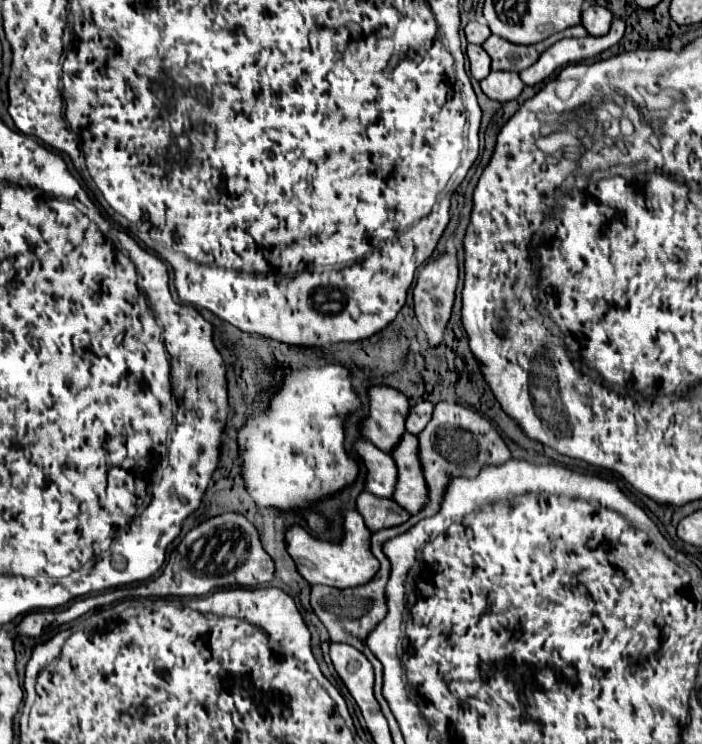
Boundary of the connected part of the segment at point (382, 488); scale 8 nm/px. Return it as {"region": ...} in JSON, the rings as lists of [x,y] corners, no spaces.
{"region":[[[364,439],[354,441],[354,451],[366,467],[366,491],[378,497],[390,497],[392,485],[396,485],[396,465],[392,465],[392,457]]]}

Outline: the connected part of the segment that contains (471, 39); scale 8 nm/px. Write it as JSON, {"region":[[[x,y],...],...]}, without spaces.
{"region":[[[470,21],[464,27],[464,33],[466,33],[468,43],[474,43],[474,45],[482,45],[492,35],[490,29],[488,29],[488,25],[486,23],[480,23],[480,21]]]}

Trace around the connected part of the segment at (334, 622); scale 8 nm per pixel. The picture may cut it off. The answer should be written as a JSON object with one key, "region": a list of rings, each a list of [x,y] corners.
{"region":[[[406,523],[398,525],[398,527],[388,527],[388,529],[380,529],[376,533],[372,533],[372,553],[374,557],[380,561],[380,569],[378,573],[360,587],[350,587],[350,589],[336,589],[336,587],[328,587],[328,585],[312,585],[312,593],[310,593],[310,605],[312,611],[318,615],[318,619],[324,623],[324,627],[330,633],[330,641],[340,641],[340,643],[348,643],[354,645],[358,651],[362,651],[368,661],[374,665],[374,673],[376,673],[376,683],[374,683],[374,695],[378,699],[378,703],[384,703],[382,697],[382,663],[376,659],[376,655],[368,649],[366,645],[366,635],[376,627],[376,623],[380,619],[384,619],[386,615],[386,601],[384,601],[384,587],[388,581],[388,559],[382,553],[382,543],[390,537],[396,537],[400,533],[406,531]]]}

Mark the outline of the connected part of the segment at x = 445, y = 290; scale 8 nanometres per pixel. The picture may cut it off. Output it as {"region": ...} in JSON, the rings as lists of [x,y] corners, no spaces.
{"region":[[[442,253],[438,259],[428,261],[418,275],[418,283],[414,287],[414,311],[416,311],[418,323],[428,335],[430,345],[438,345],[442,341],[442,333],[454,305],[456,283],[458,283],[458,259],[454,253]]]}

